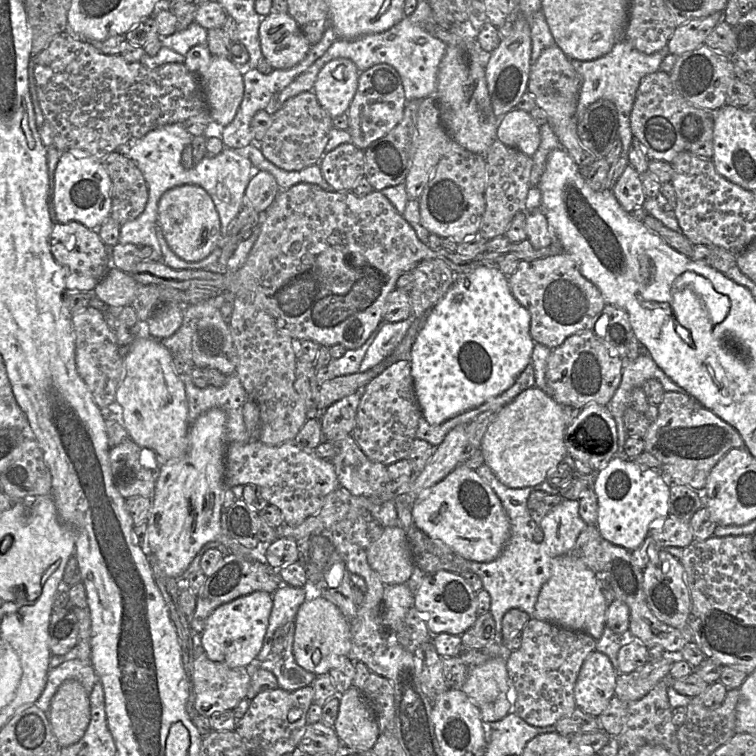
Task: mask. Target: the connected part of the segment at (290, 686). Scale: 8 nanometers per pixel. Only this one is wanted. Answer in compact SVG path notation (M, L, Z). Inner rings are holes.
M294 630L290 631L287 643L280 659L275 663L270 663L269 668L278 681L278 688L286 691L295 691L300 688L312 685L315 674L300 667L293 655Z

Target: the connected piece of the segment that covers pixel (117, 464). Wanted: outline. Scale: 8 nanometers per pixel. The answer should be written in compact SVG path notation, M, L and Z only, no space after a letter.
M130 438L109 450L113 483L125 500L135 496L151 499L154 493L154 487L160 473L160 467L154 469L144 468L140 463L140 453L141 447L134 443Z

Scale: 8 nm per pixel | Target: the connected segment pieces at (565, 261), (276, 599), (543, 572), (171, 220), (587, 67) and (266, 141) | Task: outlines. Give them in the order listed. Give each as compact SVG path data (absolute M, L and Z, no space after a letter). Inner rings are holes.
M567 253L532 261L520 260L516 271L508 277L508 283L513 296L530 313L530 335L533 341L550 349L560 346L571 335L593 331L595 320L607 304L599 289L581 274L577 262Z
M282 583L272 594L273 606L269 617L263 646L257 655L256 662L264 665L272 648L275 631L281 625L294 621L299 607L306 601L305 587L294 588Z
M485 463L475 471L497 495L510 523L509 539L501 554L490 562L468 562L467 567L481 578L483 589L489 593L490 613L495 621L495 630L502 636L502 619L510 609L517 608L526 612L531 618L534 616L540 590L551 575L552 560L555 557L570 554L578 536L587 524L579 515L578 500L563 499L539 523L532 519L527 508L527 501L531 493L543 491L550 495L558 494L559 489L553 488L547 480L533 487L515 489L500 482ZM537 527L541 528L544 533L541 542L534 540L534 531Z
M194 184L176 186L164 192L158 204L158 224L170 249L188 262L205 259L222 239L219 215L211 197Z
M623 40L617 43L606 55L595 60L580 61L572 59L572 64L582 78L582 85L577 104L577 118L590 104L599 100L612 101L618 112L618 137L622 142L622 155L627 155L631 141L630 114L636 97L636 92L642 78L660 69L660 64L668 54L667 47L654 54L644 54L636 50L629 42Z
M313 90L289 98L279 110L270 115L271 126L260 142L264 157L286 171L300 171L319 164L333 125L332 118L322 108Z

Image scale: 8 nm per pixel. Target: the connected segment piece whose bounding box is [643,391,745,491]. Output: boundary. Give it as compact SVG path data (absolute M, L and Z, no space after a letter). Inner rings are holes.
M665 391L658 410L658 417L650 423L643 438L644 452L649 452L658 459L660 472L669 482L702 491L716 464L731 449L745 447L735 428L686 392Z

